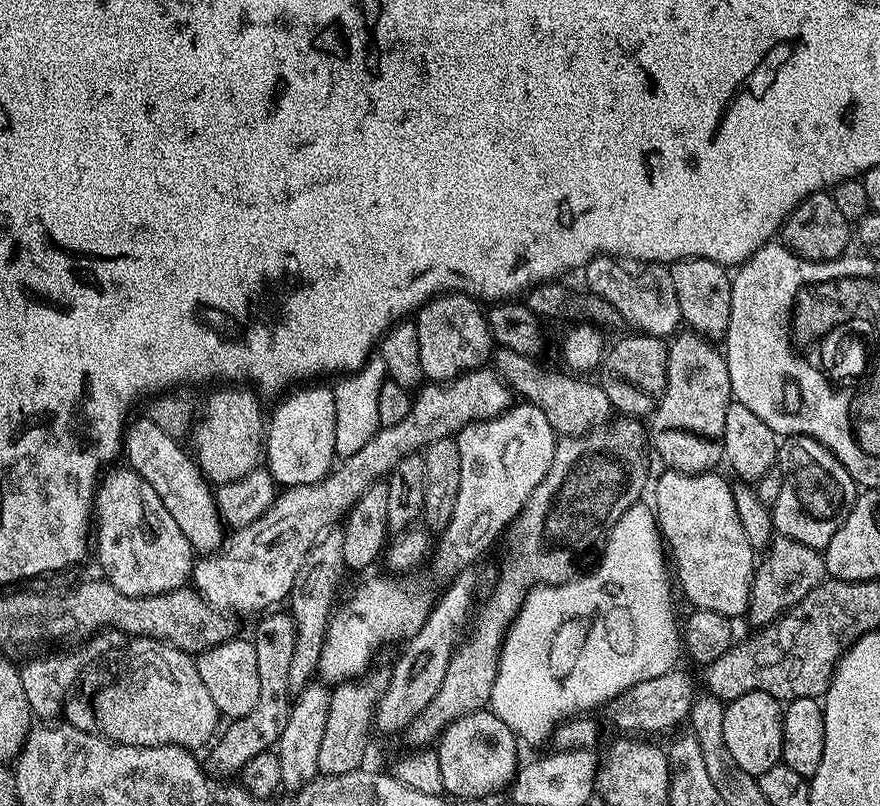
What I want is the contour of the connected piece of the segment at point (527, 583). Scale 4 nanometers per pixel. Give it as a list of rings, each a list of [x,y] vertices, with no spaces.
[[[613,419],[607,426],[597,427],[583,434],[564,434],[557,439],[554,458],[538,486],[526,498],[519,514],[512,521],[511,531],[516,531],[516,545],[508,556],[508,561],[500,568],[500,577],[484,604],[484,613],[468,635],[456,645],[456,650],[450,658],[450,666],[446,678],[442,678],[442,686],[428,706],[410,725],[410,733],[417,740],[417,745],[428,746],[443,732],[451,720],[462,718],[471,712],[483,712],[492,703],[494,678],[500,665],[500,651],[504,645],[504,635],[514,622],[524,597],[533,588],[541,584],[563,584],[573,575],[575,568],[583,566],[587,560],[595,561],[604,550],[608,540],[608,531],[615,526],[618,518],[626,514],[632,504],[641,499],[644,483],[648,480],[648,464],[644,461],[646,452],[646,428],[639,419]]]

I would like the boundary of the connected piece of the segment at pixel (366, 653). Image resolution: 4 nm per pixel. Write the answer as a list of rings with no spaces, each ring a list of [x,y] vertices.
[[[392,576],[366,577],[353,590],[352,597],[341,608],[339,605],[333,611],[332,618],[328,621],[320,654],[319,679],[324,682],[343,682],[365,675],[373,667],[376,647],[388,644],[391,640],[403,641],[412,636],[426,622],[433,603],[434,596],[430,593],[415,592]]]

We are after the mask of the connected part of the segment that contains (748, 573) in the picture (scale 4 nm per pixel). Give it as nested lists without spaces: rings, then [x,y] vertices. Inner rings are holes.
[[[664,470],[661,473],[656,480],[656,523],[670,553],[675,579],[676,576],[680,579],[680,588],[685,598],[692,603],[693,609],[714,610],[729,618],[743,617],[752,602],[752,579],[756,573],[758,556],[742,530],[742,522],[738,522],[732,484],[715,476],[717,473],[712,470],[691,474]]]

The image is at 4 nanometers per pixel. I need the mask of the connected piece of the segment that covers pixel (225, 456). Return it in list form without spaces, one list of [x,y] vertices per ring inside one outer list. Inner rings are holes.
[[[248,386],[224,387],[228,388],[214,393],[205,402],[204,413],[201,416],[199,413],[190,433],[190,448],[196,465],[216,486],[229,484],[250,474],[261,463],[262,449],[266,444],[266,412],[260,409],[261,397]]]

